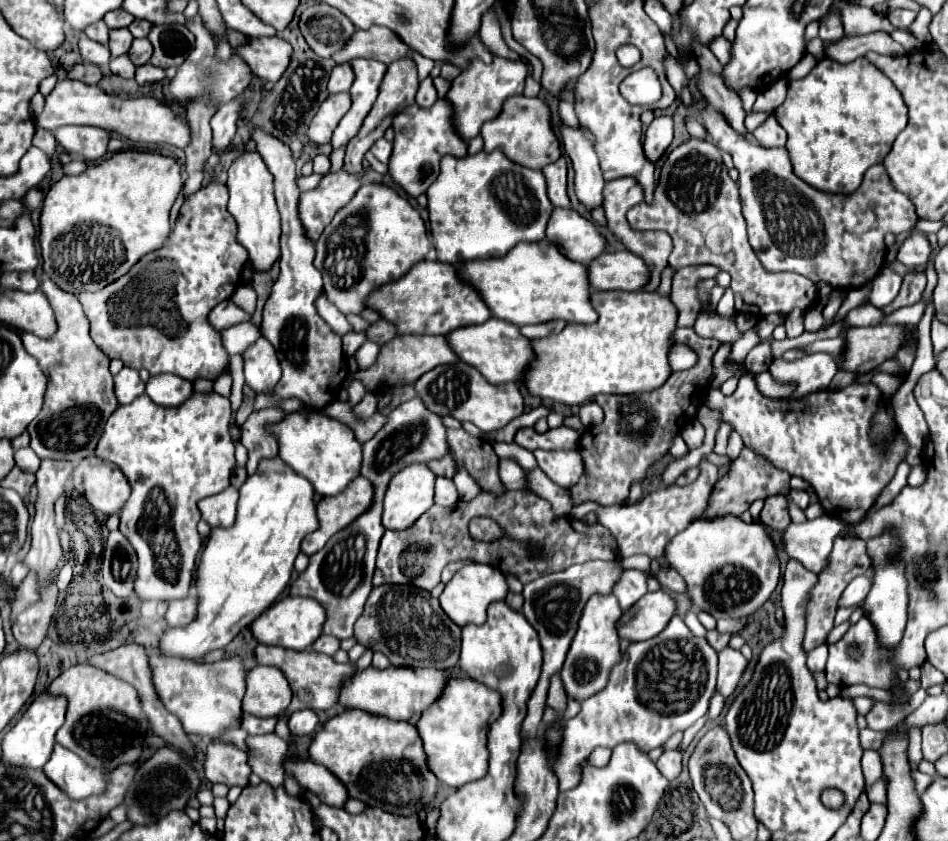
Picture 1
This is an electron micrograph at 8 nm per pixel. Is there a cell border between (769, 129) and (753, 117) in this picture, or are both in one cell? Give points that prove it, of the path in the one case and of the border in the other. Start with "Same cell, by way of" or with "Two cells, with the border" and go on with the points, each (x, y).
Two cells, with the border (750, 134), (769, 115)

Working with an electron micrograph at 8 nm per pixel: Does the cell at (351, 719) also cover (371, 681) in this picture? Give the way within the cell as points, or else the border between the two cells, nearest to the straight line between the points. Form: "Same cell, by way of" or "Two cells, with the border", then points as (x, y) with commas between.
Two cells, with the border (344, 709), (362, 709), (366, 712), (370, 712), (370, 714), (386, 716), (386, 718), (391, 718), (392, 720), (415, 723)

